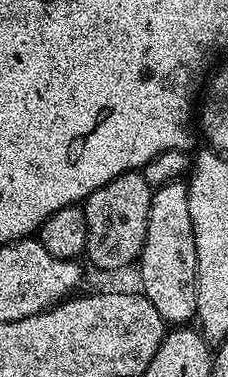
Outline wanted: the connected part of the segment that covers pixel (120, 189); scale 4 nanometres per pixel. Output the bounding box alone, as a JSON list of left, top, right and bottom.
[82,172,153,270]

